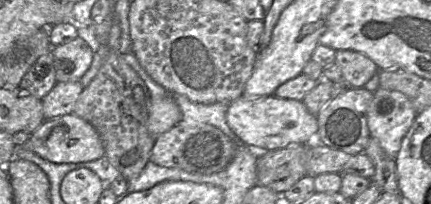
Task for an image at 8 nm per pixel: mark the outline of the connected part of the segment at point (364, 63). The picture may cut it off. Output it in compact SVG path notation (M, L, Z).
M353 50L336 51L335 63L341 68L343 79L353 88L364 87L380 71L370 58Z

